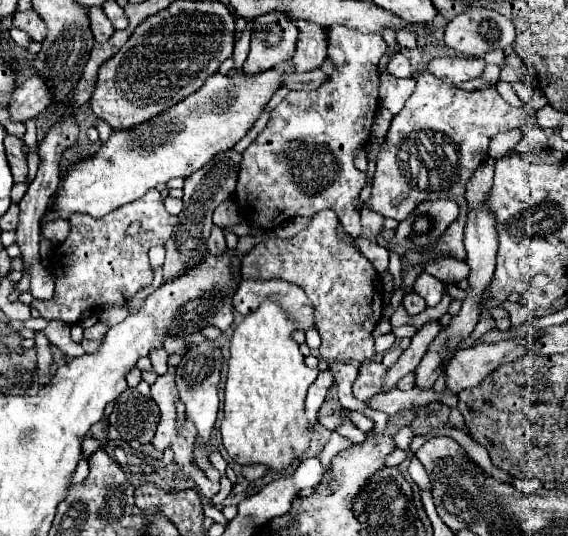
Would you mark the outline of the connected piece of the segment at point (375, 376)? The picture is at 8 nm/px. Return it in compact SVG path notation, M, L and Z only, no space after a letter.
M366 363L360 369L358 379L354 381L354 397L372 397L374 389L378 389L380 377L382 377L382 369L374 363Z

